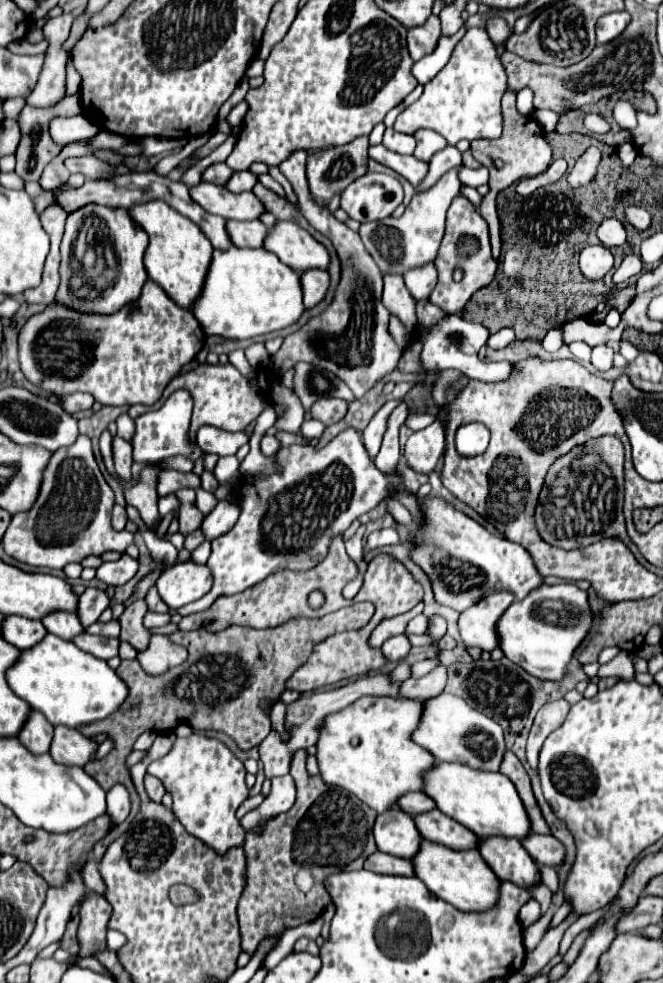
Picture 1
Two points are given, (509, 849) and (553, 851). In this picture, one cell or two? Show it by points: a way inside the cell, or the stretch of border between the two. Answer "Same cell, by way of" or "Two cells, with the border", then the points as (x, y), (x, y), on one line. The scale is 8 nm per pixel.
Two cells, with the border (521, 841), (523, 848), (527, 850), (529, 856), (531, 856), (531, 858), (533, 858), (533, 860), (539, 866)

